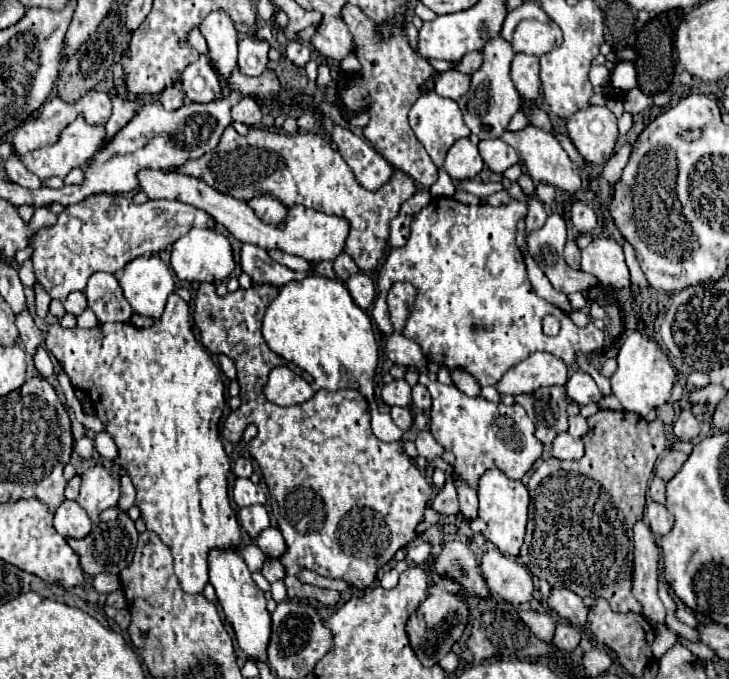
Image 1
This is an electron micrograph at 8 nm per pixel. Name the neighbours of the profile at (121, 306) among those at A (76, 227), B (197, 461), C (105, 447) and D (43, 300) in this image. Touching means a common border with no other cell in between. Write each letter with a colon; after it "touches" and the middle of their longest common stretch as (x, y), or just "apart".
A: touches (97, 272)
B: touches (114, 322)
C: apart
D: apart

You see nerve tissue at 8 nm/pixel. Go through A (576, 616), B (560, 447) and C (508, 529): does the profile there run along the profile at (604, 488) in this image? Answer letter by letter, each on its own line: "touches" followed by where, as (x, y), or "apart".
A: touches (568, 589)
B: touches (584, 448)
C: touches (526, 522)

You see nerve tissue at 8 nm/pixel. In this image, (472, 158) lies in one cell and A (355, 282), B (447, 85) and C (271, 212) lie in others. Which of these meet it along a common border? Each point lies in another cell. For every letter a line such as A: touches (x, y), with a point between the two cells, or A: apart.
A: apart
B: apart
C: apart

